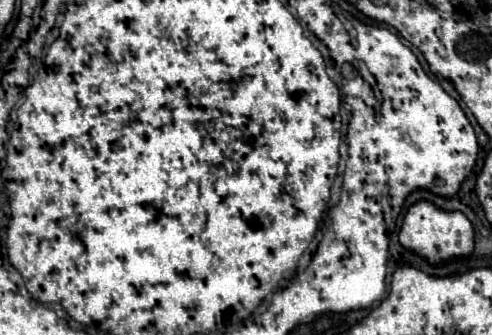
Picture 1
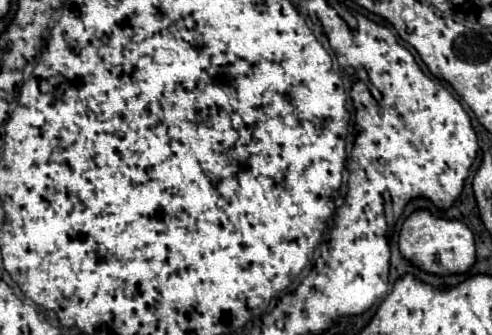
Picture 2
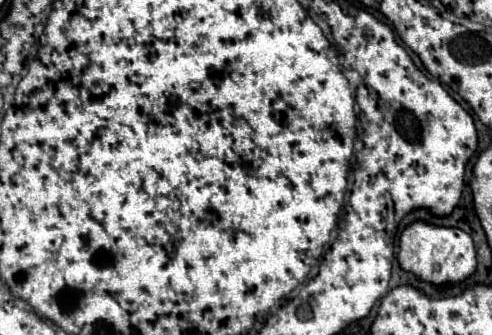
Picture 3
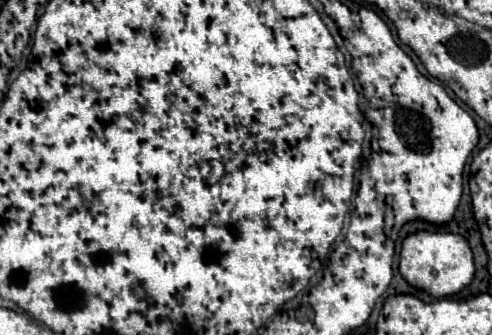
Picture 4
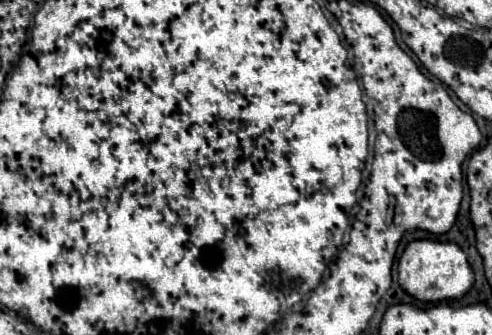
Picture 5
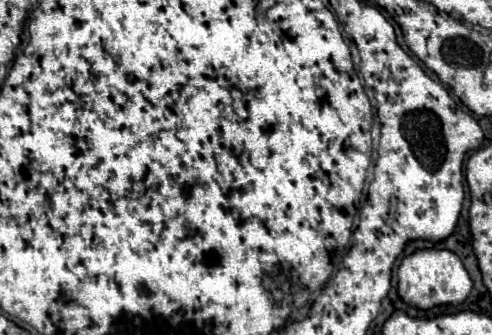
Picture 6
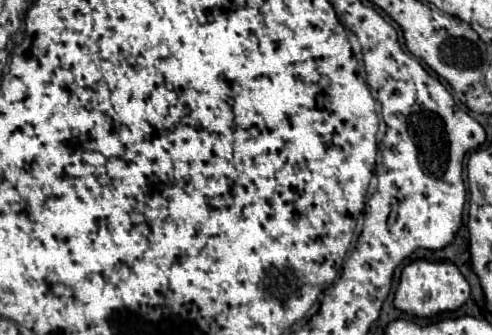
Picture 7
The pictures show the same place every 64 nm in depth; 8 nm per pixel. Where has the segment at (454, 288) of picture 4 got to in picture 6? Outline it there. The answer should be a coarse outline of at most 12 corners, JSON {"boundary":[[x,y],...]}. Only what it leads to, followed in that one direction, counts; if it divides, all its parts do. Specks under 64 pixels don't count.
{"boundary":[[420,250],[398,268],[398,296],[418,310],[458,306],[472,290],[460,258]]}

